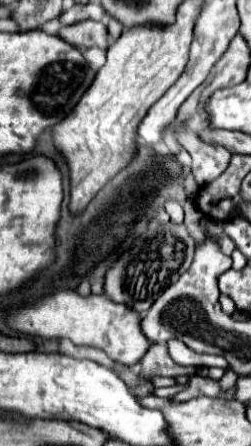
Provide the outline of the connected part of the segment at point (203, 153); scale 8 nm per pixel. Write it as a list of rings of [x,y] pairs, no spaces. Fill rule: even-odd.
[[[186,124],[178,132],[178,138],[180,138],[180,144],[192,156],[192,174],[196,176],[200,186],[212,182],[214,178],[218,178],[220,172],[226,170],[226,166],[228,166],[228,162],[232,158],[232,154],[226,148],[202,142],[198,138],[196,130],[190,128],[190,124]]]

